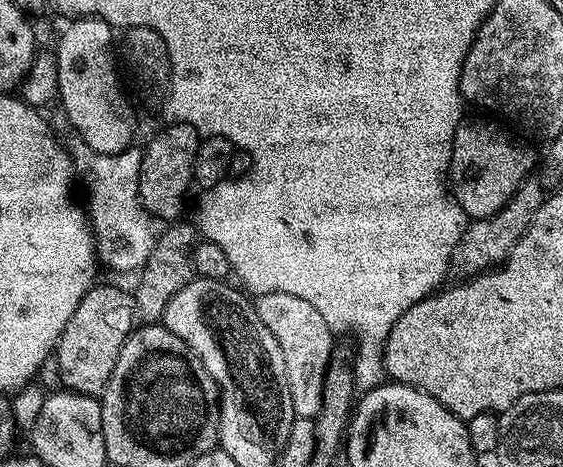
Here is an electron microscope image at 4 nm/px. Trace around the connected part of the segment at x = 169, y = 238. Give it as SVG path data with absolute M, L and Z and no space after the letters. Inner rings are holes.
M185 221L172 224L158 234L155 249L138 272L137 287L133 289L133 318L140 326L158 324L165 316L170 299L193 278L191 248L197 237L196 228Z

